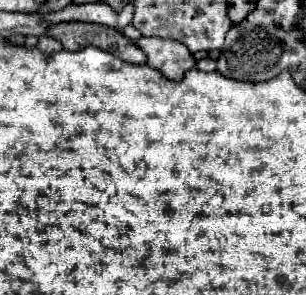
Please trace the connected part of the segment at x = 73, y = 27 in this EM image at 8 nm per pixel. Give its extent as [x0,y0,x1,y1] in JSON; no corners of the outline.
[46,23,146,63]

